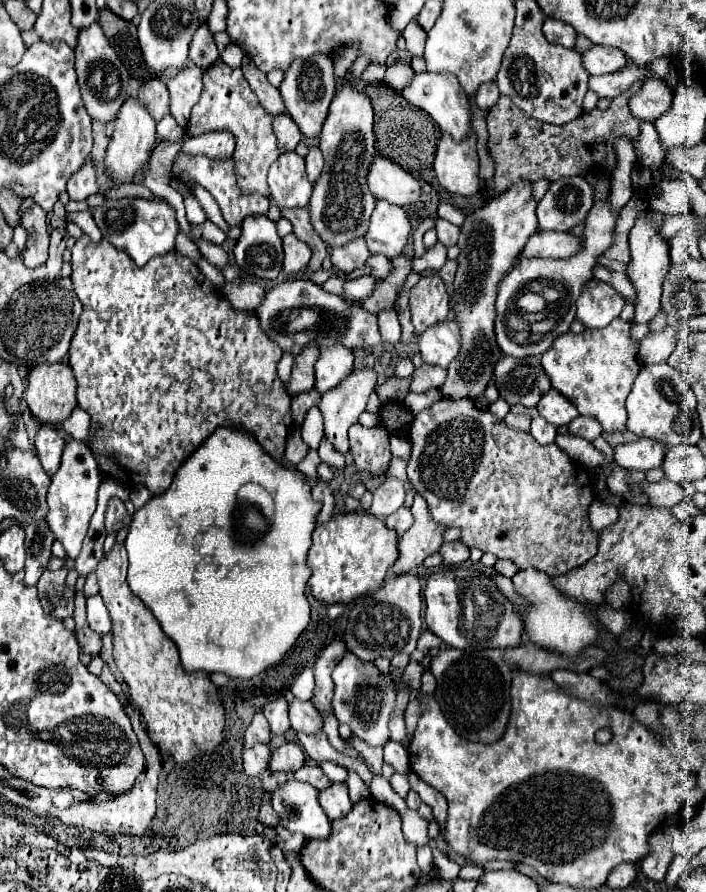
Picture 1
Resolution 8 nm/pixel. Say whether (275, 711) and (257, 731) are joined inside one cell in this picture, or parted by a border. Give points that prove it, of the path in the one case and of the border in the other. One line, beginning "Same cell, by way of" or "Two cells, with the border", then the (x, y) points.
Two cells, with the border (263, 711), (264, 716), (266, 717), (268, 724), (270, 725), (270, 730), (273, 733)

